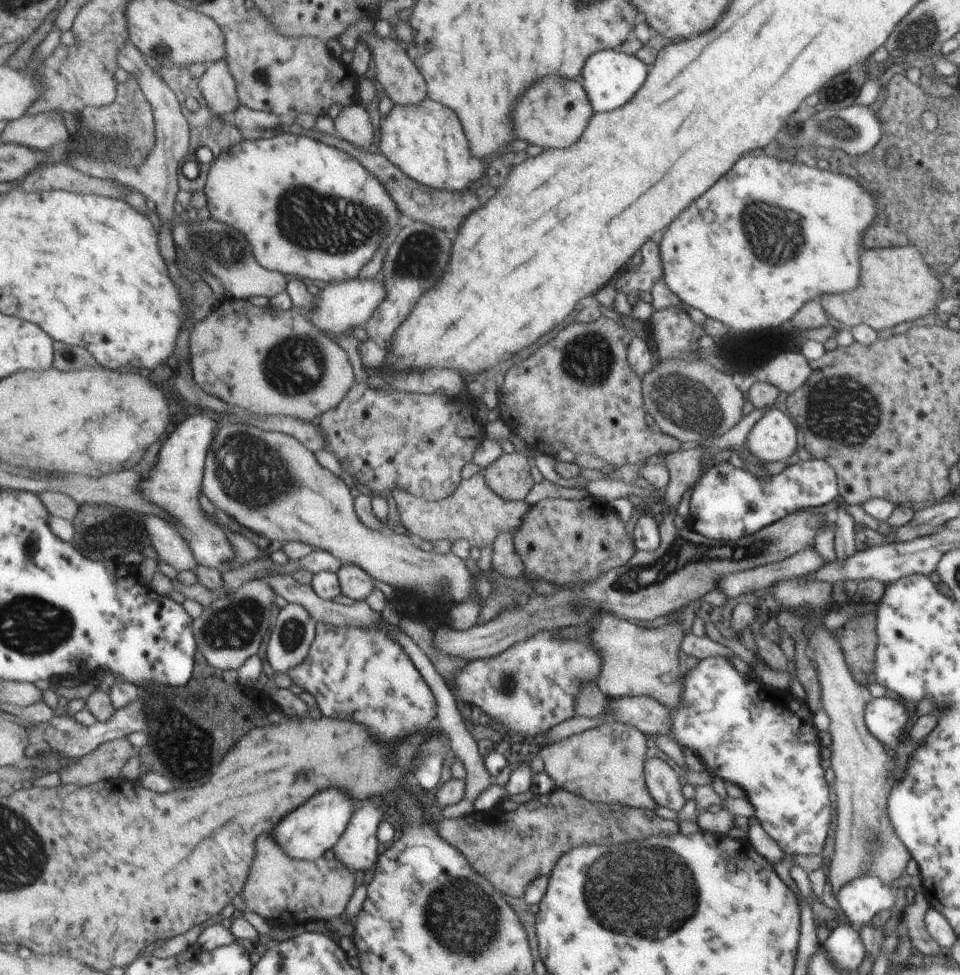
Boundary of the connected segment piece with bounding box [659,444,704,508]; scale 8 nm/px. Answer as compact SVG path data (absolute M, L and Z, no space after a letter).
M701 444L665 452L663 464L668 471L669 483L664 496L659 499L661 504L676 508L681 495L698 480L697 473L703 459L704 449Z

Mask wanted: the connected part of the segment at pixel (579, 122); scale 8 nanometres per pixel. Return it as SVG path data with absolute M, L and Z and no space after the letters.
M549 74L535 80L529 90L525 90L513 102L513 134L521 140L527 138L527 143L539 148L569 148L579 140L589 122L589 116L593 114L594 110L581 82Z

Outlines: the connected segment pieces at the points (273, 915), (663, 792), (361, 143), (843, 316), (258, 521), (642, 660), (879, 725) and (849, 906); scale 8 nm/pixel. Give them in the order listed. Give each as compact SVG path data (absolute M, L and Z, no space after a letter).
M265 836L256 841L256 858L244 892L235 901L241 911L261 914L266 922L287 926L311 921L331 921L347 913L355 890L355 876L335 852L323 860L291 858L279 844L271 844Z
M663 757L647 758L642 767L644 786L657 807L678 812L685 800L676 772Z
M358 101L338 111L334 119L336 135L353 147L367 151L373 138L369 116Z
M913 245L894 246L889 248L865 249L858 255L858 264L861 265L861 279L858 287L844 293L824 293L817 298L820 308L825 315L835 319L842 326L865 324L874 331L884 328L892 328L903 321L915 320L928 313L935 313L936 303L942 297L942 284L929 272L929 268L923 261L921 254Z
M243 423L221 425L216 435L216 442L206 459L202 492L217 508L222 509L238 524L259 536L281 544L298 541L309 544L314 549L330 551L343 563L361 568L376 585L384 583L399 592L405 592L411 596L419 595L429 600L439 597L442 608L445 610L454 608L473 591L480 594L482 603L491 592L489 571L480 571L479 575L471 577L470 573L467 573L464 561L451 552L443 555L435 554L433 551L423 552L418 548L415 539L386 530L369 528L356 515L355 492L351 492L349 484L338 478L331 470L324 468L315 453L287 434L265 431L263 428L245 426Z
M600 615L595 617L593 622L593 640L599 644L599 648L607 650L607 672L603 672L603 680L599 680L599 690L611 698L615 696L639 696L647 694L653 696L661 705L665 705L668 710L676 707L678 698L682 692L682 678L677 672L679 662L677 662L677 652L679 644L686 633L687 628L679 628L679 625L666 624L661 628L649 630L649 628L639 628L637 624L625 622L625 620L614 618L610 615Z
M871 698L863 712L865 726L874 738L889 747L895 746L903 724L907 722L907 712L900 702L882 698Z
M866 875L849 880L836 891L837 904L840 911L847 917L848 925L854 927L863 938L864 956L873 958L881 945L881 940L866 940L879 938L880 932L866 932L865 926L877 912L891 910L895 904L895 888L883 883L878 877Z

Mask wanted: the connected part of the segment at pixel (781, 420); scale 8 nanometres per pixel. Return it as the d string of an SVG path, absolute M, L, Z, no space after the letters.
M771 407L749 430L743 445L748 451L763 463L772 463L775 461L785 460L791 456L791 452L795 450L795 426L792 418L787 418L783 412L779 412L777 408Z

